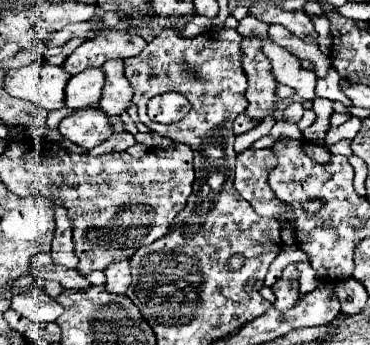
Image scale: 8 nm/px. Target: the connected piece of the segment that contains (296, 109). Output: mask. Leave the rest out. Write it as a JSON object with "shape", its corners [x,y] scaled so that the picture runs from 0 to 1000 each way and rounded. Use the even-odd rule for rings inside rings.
{"shape":[[[805,293],[784,299],[784,304],[762,322],[768,351],[778,351],[778,357],[805,357],[805,351],[816,345],[816,328],[822,328],[822,310],[816,310],[816,299],[805,299]]]}

